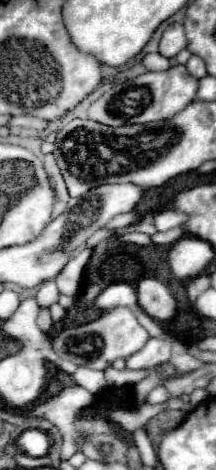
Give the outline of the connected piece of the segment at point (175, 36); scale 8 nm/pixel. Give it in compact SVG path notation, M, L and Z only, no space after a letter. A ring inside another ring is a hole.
M173 23L163 31L163 37L159 41L159 53L163 57L175 57L181 49L187 47L187 37L181 23Z

